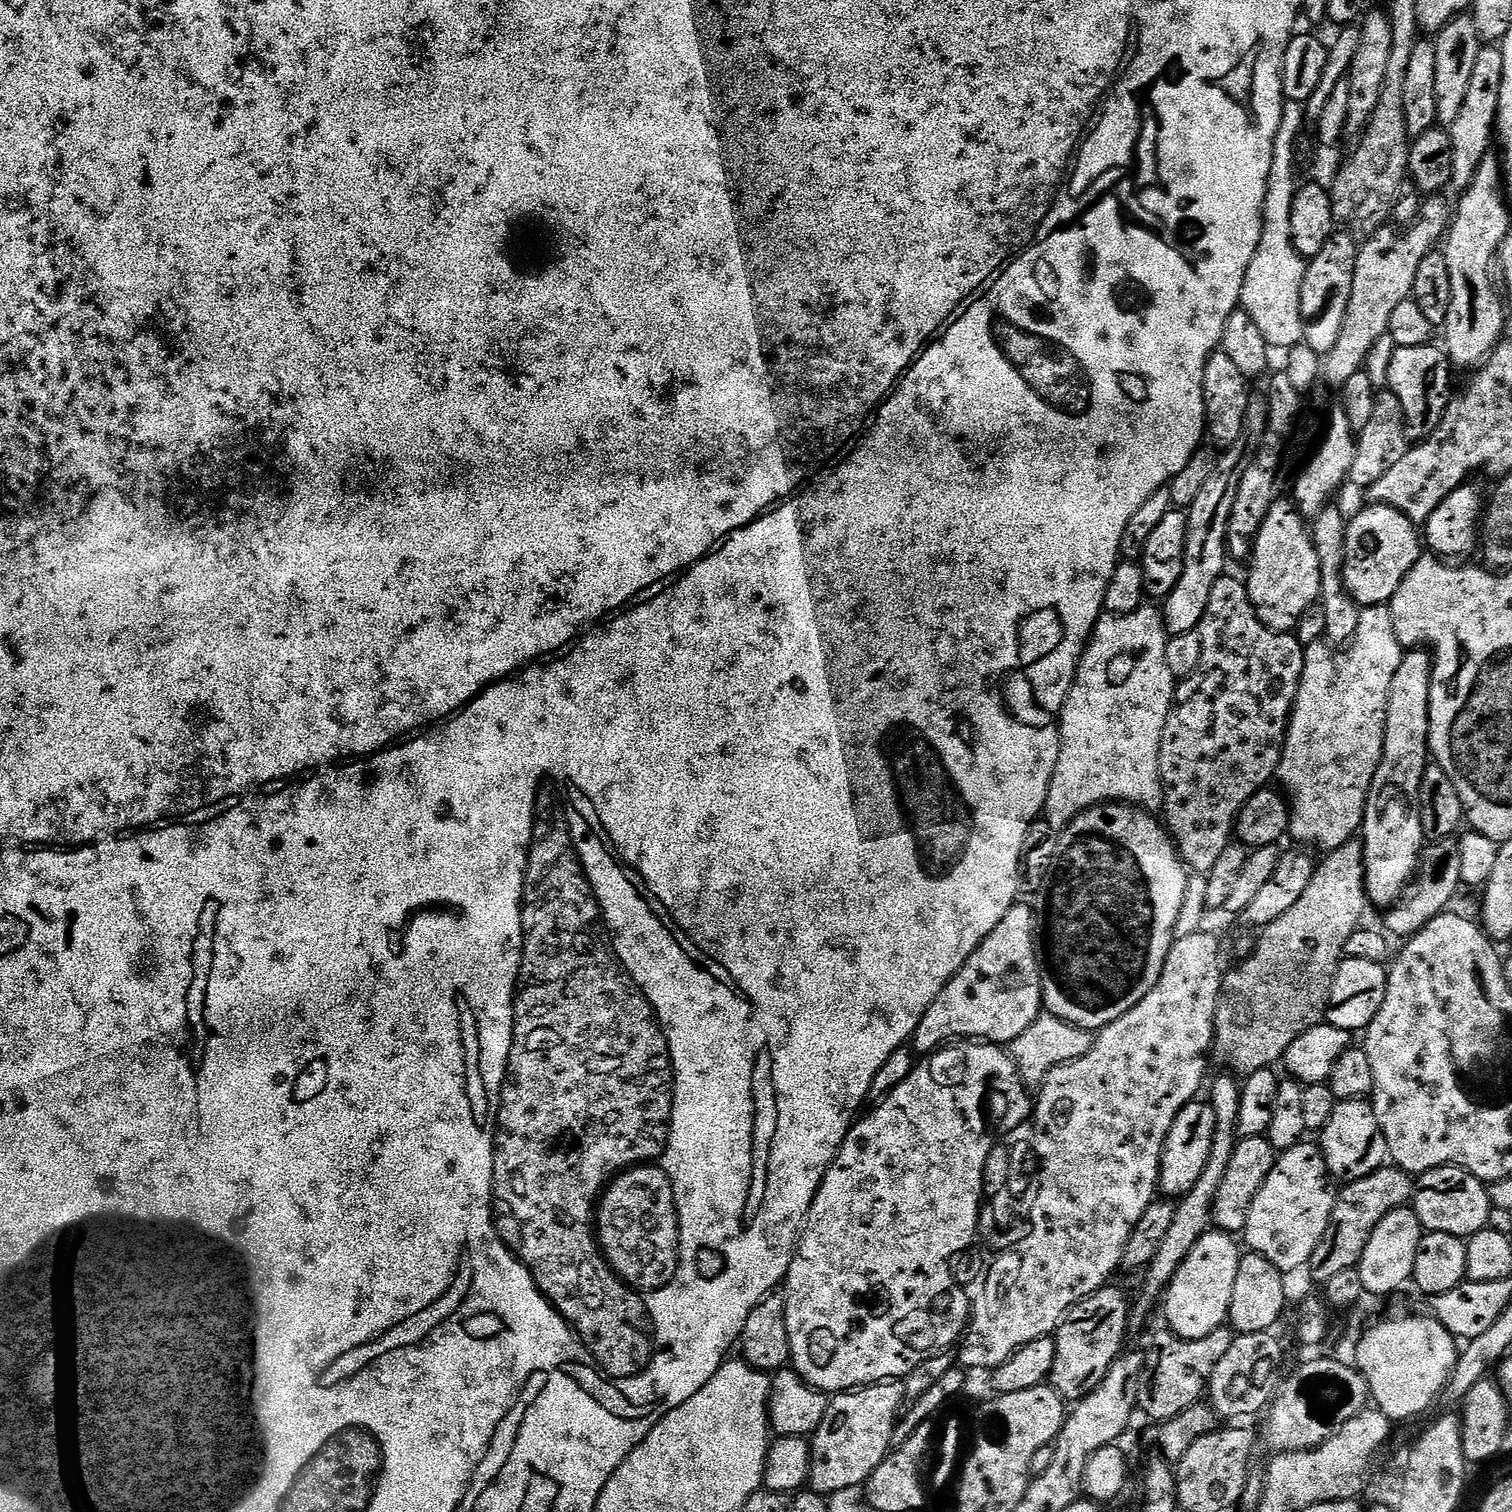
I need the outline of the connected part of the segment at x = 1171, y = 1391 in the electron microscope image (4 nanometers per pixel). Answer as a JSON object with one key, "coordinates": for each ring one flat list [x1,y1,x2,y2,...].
{"coordinates":[[1228,1326,1214,1330,1214,1334,1206,1334,1206,1338,1193,1340,1177,1336,1171,1330,1163,1331,1154,1333,1148,1348,1143,1349,1144,1365,1140,1367,1136,1395,1139,1411,1144,1411,1155,1422,1173,1420,1186,1409,1201,1403,1214,1374,1214,1366,1222,1362,1234,1339,1233,1329]]}

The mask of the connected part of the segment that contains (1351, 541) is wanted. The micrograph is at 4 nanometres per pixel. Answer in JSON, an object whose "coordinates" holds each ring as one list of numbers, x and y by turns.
{"coordinates":[[1369,503,1356,517,1347,521,1344,529,1344,585,1357,604,1369,608,1375,604,1388,604,1402,586,1406,574,1422,555,1422,536,1411,518,1385,504]]}

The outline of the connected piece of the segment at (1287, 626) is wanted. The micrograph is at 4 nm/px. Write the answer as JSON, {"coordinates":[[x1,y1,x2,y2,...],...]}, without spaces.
{"coordinates":[[1291,499,1273,500,1266,522,1262,522,1256,539,1252,541,1248,566,1246,583,1258,618,1270,630,1292,632,1298,618,1319,601,1322,574,1309,525]]}

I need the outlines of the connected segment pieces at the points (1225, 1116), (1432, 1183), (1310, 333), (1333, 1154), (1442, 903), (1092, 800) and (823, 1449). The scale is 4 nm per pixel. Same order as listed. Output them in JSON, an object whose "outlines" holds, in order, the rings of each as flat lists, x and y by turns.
{"outlines":[[[1235,1075,1211,1077,1210,1087,1207,1089,1207,1099,1214,1110,1214,1146,1210,1146,1210,1159,1206,1161,1206,1167,1202,1170,1198,1182,1185,1196,1179,1197,1176,1209,1174,1210,1174,1222,1170,1225,1170,1230,1166,1233,1166,1238,1162,1238,1162,1246,1158,1246,1158,1254,1146,1269,1148,1277,1144,1280,1144,1289,1140,1292,1140,1297,1134,1300,1128,1313,1128,1331,1135,1334,1144,1328,1144,1319,1152,1312,1152,1307,1157,1307,1162,1293,1167,1289,1178,1266,1194,1250,1194,1242,1202,1238,1202,1234,1209,1231,1212,1224,1212,1207,1214,1206,1214,1194,1218,1194,1218,1186,1222,1183,1222,1177,1226,1174,1226,1166,1230,1166,1230,1154,1234,1154,1236,1149,1238,1126,1238,1102,1240,1101,1241,1081]],[[1445,1164,1443,1168,1432,1168,1415,1177,1410,1206,1418,1214,1424,1232,1467,1238,1488,1227,1488,1215,1494,1205,1485,1181,1455,1164]],[[1344,230,1335,231,1304,270,1299,294,1301,339,1321,356,1334,348,1353,289,1353,272,1359,252,1357,239]],[[1367,1099,1337,1102,1330,1122,1318,1133,1318,1147,1324,1154,1329,1176,1336,1182,1366,1178,1366,1174,1374,1174,1374,1170,1385,1167,1388,1156,1382,1126,1378,1126,1378,1118]],[[1447,836,1441,840,1425,843,1424,851,1420,853,1420,863,1416,875,1409,887,1405,888,1403,896,1387,909,1383,927,1393,937,1407,938,1415,932,1421,932,1426,925,1441,912,1449,907,1448,904,1456,896,1456,891,1462,888,1460,879,1460,863,1458,855,1459,839,1456,836]],[[1141,606,1135,608,1130,613,1118,614,1117,612,1105,611,1100,619,1096,621,1092,638,1088,641,1083,656,1080,657,1080,664,1076,667,1076,677,1072,683,1072,688,1068,692,1068,697,1064,703,1064,709,1060,711,1060,749,1058,750,1058,762,1054,766,1054,774,1050,778,1050,790,1046,794,1046,802,1042,819,1052,828,1063,830,1078,814,1082,814,1087,808,1095,808,1097,804,1107,804,1109,802,1123,802,1133,806,1139,806,1145,810,1156,810,1163,805,1164,787,1160,777,1160,767,1158,766,1158,754,1160,753,1160,743,1162,742,1162,730,1168,721,1168,715,1172,709,1172,700,1176,697,1176,686,1178,677,1166,666,1166,646,1170,635,1164,627,1164,614,1159,607,1148,608]],[[881,1382,833,1395,822,1422,810,1437,812,1457,808,1471,811,1491,833,1494,847,1488,859,1489,888,1457,894,1426,901,1415,904,1387,900,1382]]]}

